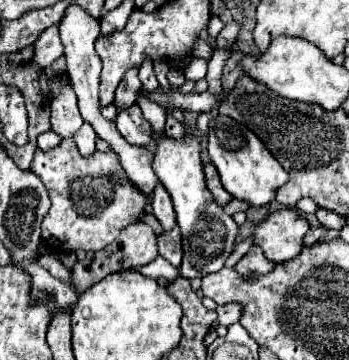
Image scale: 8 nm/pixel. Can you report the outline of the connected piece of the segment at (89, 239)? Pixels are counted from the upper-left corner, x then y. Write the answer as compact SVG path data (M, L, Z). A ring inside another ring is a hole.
M62 140L48 152L36 150L30 170L42 178L52 200L42 222L42 240L52 252L102 250L118 238L122 228L140 222L150 204L150 198L126 180L126 172L122 172L114 152L94 152L90 158L82 158L74 140Z

